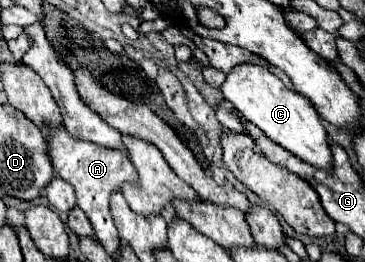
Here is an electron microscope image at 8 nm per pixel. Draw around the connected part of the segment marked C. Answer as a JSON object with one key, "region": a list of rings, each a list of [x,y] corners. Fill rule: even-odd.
{"region":[[[239,64],[227,74],[221,90],[225,94],[225,100],[231,102],[233,108],[249,122],[253,122],[259,130],[263,130],[273,142],[317,168],[331,166],[329,140],[317,110],[305,96],[289,90],[273,72],[269,72],[269,68],[261,64]]]}

